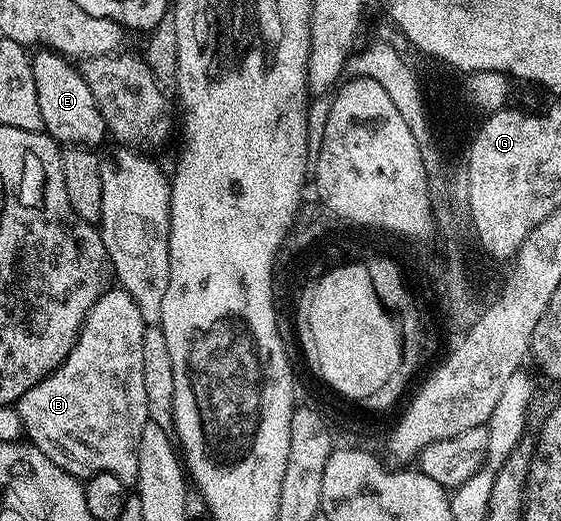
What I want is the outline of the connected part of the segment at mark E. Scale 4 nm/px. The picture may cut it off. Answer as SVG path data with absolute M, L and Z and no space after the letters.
M37 50L32 53L33 73L35 74L35 90L39 94L39 110L43 114L43 129L48 135L52 136L61 146L97 146L101 139L106 139L105 119L99 110L99 106L95 102L95 94L91 94L91 86L87 86L87 82L81 77L80 67L76 63L70 62L61 53L54 50Z

